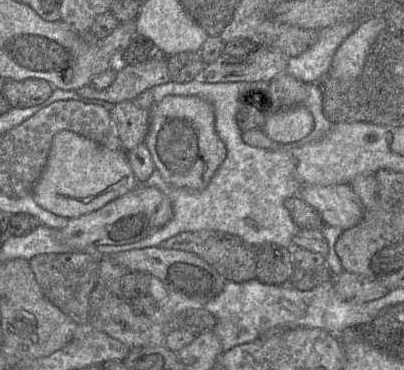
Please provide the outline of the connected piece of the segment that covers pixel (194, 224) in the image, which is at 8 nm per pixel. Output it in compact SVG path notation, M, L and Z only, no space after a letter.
M191 80L185 83L168 82L148 89L154 97L154 103L160 102L169 95L198 96L209 102L215 115L215 130L226 147L226 158L212 176L208 185L198 191L176 188L166 183L158 170L154 170L150 177L141 183L147 187L155 187L163 192L171 201L173 216L170 221L151 236L140 241L123 245L99 245L89 251L98 255L114 255L115 253L158 245L182 232L219 231L234 235L253 247L272 243L288 248L294 248L292 239L300 229L293 222L284 201L298 196L302 188L301 181L296 177L296 161L292 154L293 146L302 146L325 137L333 124L322 114L317 104L304 105L312 114L314 128L310 134L292 144L281 144L281 147L268 150L253 147L242 139L242 131L238 127L236 115L242 102L246 102L246 95L250 93L268 92L270 81L208 83Z

